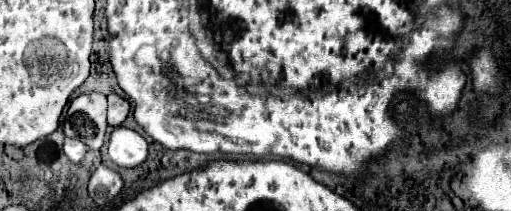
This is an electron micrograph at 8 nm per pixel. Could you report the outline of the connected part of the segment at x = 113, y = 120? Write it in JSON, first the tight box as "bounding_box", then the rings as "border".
{"bounding_box":[108,94,130,126],"border":[[[108,94],[108,124],[122,126],[126,116],[130,114],[130,102],[118,94]]]}

